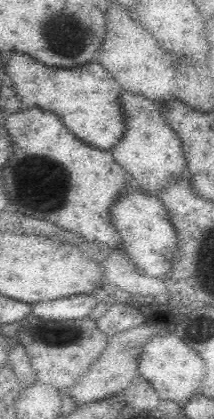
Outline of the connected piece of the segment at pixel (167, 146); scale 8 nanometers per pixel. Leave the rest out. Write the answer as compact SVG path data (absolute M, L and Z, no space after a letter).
M123 91L119 97L122 113L127 123L127 130L121 137L120 143L113 147L110 151L112 157L123 167L126 172L127 183L131 187L139 190L141 193L153 195L159 198L160 192L173 182L173 178L179 178L183 168L185 168L185 158L183 158L182 142L179 136L167 126L167 122L163 120L160 106L154 103L151 99L143 95L137 95Z

